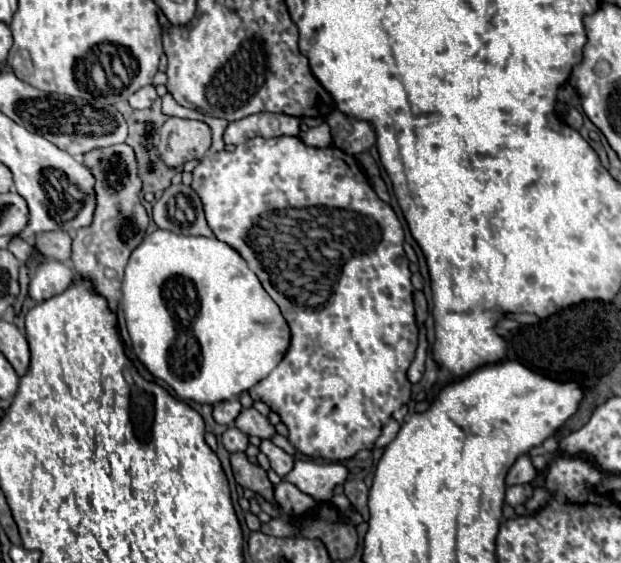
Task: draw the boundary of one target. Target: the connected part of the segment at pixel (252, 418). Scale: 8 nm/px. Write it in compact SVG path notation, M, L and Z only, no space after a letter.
M247 408L237 416L235 426L245 432L247 436L259 436L259 438L273 438L275 436L275 426L269 422L267 416L259 414L255 408Z

